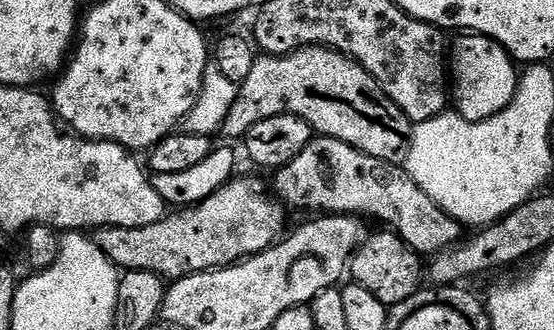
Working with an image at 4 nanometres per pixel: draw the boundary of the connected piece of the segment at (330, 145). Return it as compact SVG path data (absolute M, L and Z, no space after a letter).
M315 138L275 175L278 176L274 179L274 187L272 183L273 194L287 208L307 207L314 211L310 213L379 219L380 224L397 232L411 250L422 257L433 257L453 247L464 235L462 224L443 213L405 169L368 157L344 141Z

